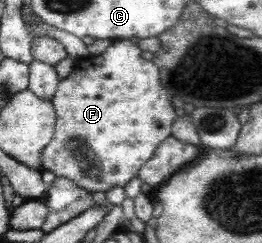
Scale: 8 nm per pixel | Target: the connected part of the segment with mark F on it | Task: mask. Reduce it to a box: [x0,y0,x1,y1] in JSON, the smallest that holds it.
[41,39,177,193]

